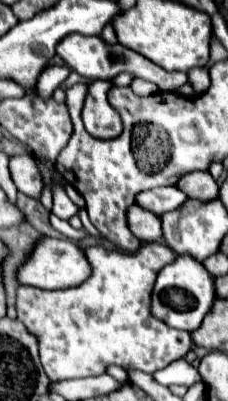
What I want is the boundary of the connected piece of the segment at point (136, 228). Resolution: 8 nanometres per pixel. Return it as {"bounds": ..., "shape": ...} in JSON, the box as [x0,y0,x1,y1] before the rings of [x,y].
{"bounds":[128,205,162,241],"shape":[[[132,205],[128,209],[128,225],[130,225],[132,233],[136,233],[136,237],[142,241],[158,241],[162,237],[160,215],[152,213],[140,205]]]}

